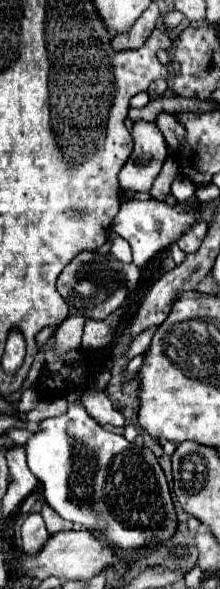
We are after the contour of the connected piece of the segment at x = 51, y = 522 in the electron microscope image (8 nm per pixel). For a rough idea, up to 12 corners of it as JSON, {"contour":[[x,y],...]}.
{"contour":[[50,506],[42,508],[50,534],[72,530],[72,524],[62,520]]}

